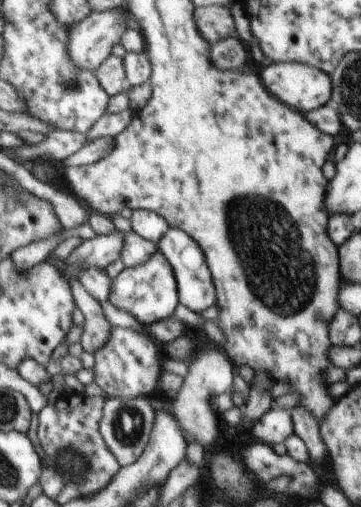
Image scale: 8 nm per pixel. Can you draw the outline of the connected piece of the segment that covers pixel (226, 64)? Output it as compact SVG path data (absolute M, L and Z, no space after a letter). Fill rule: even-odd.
M228 37L210 45L209 57L217 69L239 70L246 66L247 49L239 37Z

